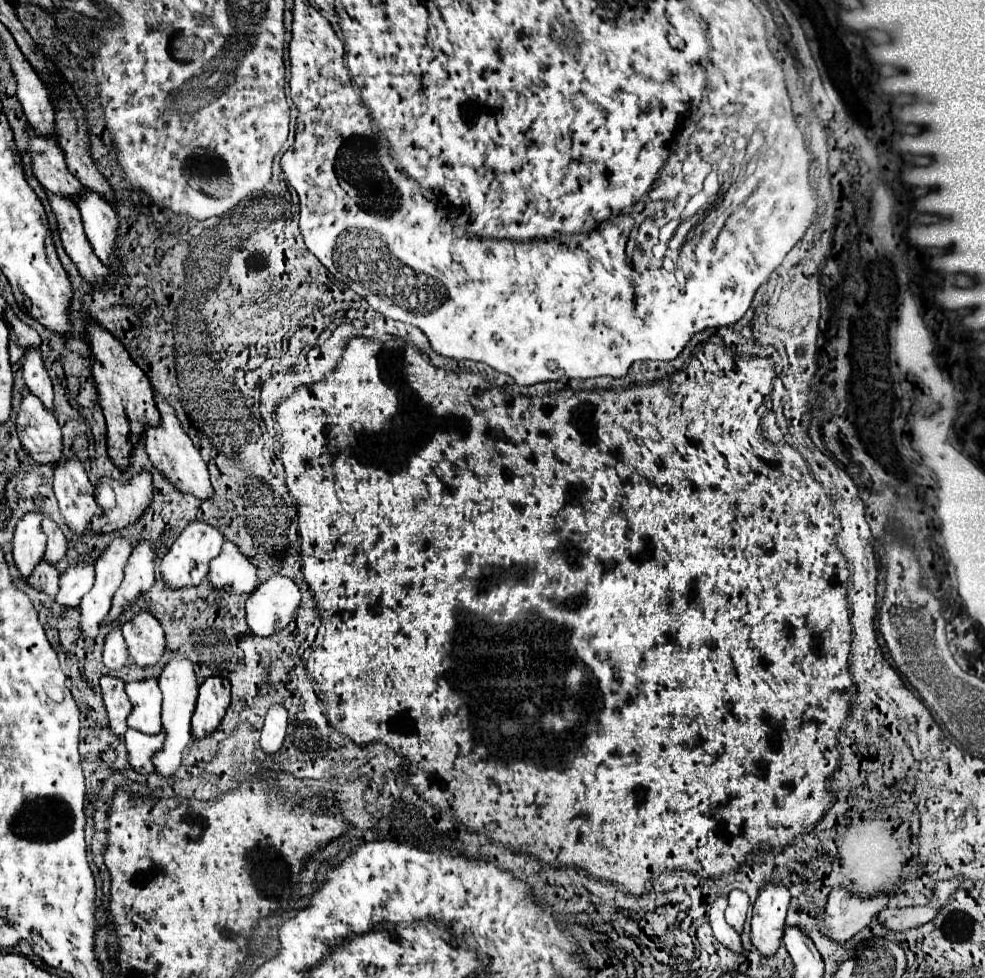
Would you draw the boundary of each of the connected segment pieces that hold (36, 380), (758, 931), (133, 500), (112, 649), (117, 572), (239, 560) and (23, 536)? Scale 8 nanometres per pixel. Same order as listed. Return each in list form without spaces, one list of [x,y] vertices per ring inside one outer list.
[[[38,348],[24,354],[24,380],[26,380],[28,392],[34,394],[36,398],[40,398],[40,402],[44,404],[44,408],[48,412],[54,412],[52,384],[50,384],[50,376],[48,376],[46,368],[42,364],[42,356],[40,356]]]
[[[770,882],[760,890],[760,896],[754,904],[752,944],[766,958],[774,956],[782,944],[788,902],[790,892],[786,886]]]
[[[142,472],[134,476],[134,480],[128,486],[122,486],[114,480],[110,480],[112,490],[116,492],[116,506],[108,510],[102,518],[92,520],[92,532],[94,536],[116,532],[126,526],[132,526],[142,518],[142,514],[148,510],[152,502],[152,476],[150,472]]]
[[[112,630],[108,636],[106,636],[106,642],[104,642],[104,666],[106,668],[124,668],[126,664],[130,664],[130,654],[128,654],[128,648],[126,648],[126,640],[122,636],[120,630]]]
[[[116,538],[96,562],[96,582],[80,602],[80,630],[88,638],[98,636],[100,622],[110,610],[110,600],[124,576],[124,566],[130,556],[132,542]]]
[[[224,542],[220,554],[210,562],[210,584],[216,590],[224,590],[226,586],[232,588],[232,592],[252,592],[256,588],[256,568],[246,560],[234,544]]]
[[[26,514],[14,532],[14,564],[18,566],[20,578],[28,578],[36,564],[42,560],[42,552],[46,546],[46,536],[40,532],[42,516]]]

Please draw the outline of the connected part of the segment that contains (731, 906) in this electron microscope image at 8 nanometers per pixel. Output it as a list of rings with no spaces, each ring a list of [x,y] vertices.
[[[732,890],[728,896],[728,908],[726,908],[726,922],[738,932],[742,934],[742,926],[746,920],[746,912],[748,912],[750,900],[746,892],[740,890]]]

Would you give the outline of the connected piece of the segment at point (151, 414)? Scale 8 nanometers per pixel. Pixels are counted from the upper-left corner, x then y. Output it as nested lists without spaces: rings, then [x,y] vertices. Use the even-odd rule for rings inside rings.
[[[88,320],[88,338],[92,344],[92,370],[94,380],[98,384],[100,404],[106,416],[106,444],[108,444],[108,456],[114,466],[120,470],[128,468],[128,458],[132,456],[134,446],[150,426],[160,424],[160,412],[154,402],[154,390],[148,380],[148,376],[136,366],[136,362],[130,358],[126,348],[118,344],[110,332],[104,328],[98,328],[94,320]]]

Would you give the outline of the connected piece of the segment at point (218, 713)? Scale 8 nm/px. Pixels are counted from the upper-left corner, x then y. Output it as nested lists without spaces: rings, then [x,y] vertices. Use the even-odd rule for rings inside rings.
[[[210,676],[200,686],[198,706],[192,716],[192,738],[202,740],[210,736],[226,716],[230,706],[230,682],[220,676]]]

